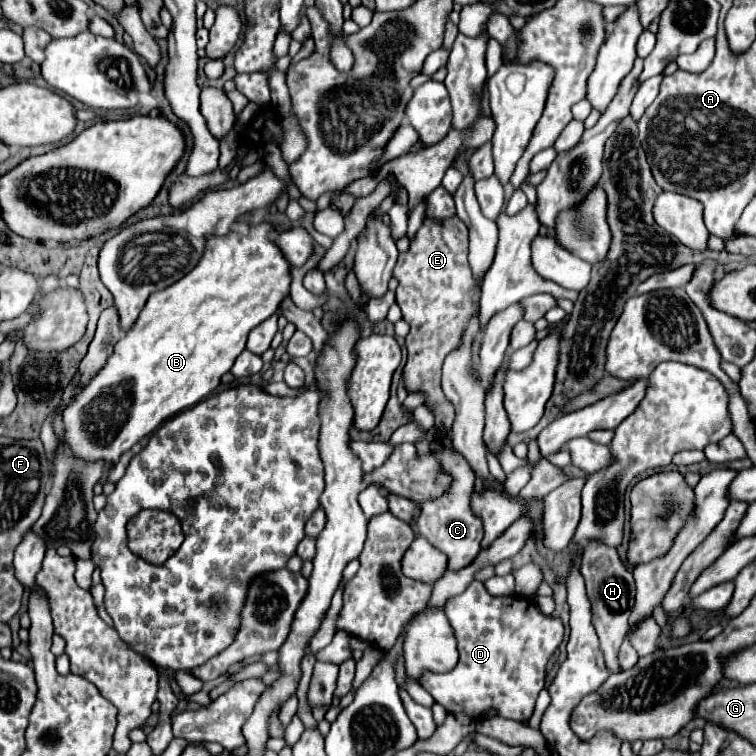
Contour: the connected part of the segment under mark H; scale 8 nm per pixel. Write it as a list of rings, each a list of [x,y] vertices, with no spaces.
[[[589,542],[583,552],[581,574],[585,576],[587,596],[593,604],[593,626],[601,640],[607,668],[611,672],[621,672],[617,664],[617,648],[621,646],[621,640],[627,632],[627,618],[629,618],[629,610],[633,608],[633,598],[635,598],[635,582],[633,582],[631,568],[619,560],[615,548],[605,546],[603,542]]]

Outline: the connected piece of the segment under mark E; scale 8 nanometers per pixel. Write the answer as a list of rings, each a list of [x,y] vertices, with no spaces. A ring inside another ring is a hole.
[[[457,216],[449,218],[449,222],[429,222],[425,218],[409,250],[399,254],[393,276],[399,280],[395,290],[397,304],[409,324],[409,334],[405,336],[407,364],[403,368],[405,390],[425,394],[425,406],[435,416],[435,426],[449,430],[455,420],[455,410],[441,390],[441,366],[445,356],[461,346],[465,322],[479,308],[479,286],[467,262],[465,224]]]

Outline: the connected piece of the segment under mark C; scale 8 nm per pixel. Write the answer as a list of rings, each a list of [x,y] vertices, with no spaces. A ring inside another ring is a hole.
[[[443,448],[437,454],[437,460],[445,472],[453,474],[453,484],[449,486],[449,492],[443,494],[441,498],[421,504],[417,528],[433,546],[437,546],[443,554],[447,554],[447,570],[457,572],[457,570],[469,566],[481,550],[483,526],[481,526],[481,520],[469,508],[469,498],[471,498],[471,492],[475,486],[475,474],[473,474],[469,462],[465,462],[465,458],[457,450]]]

